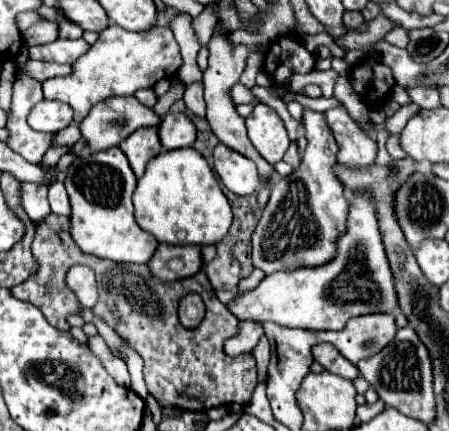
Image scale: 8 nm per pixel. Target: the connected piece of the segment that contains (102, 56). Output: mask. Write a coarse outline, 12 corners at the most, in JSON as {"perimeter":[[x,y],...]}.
{"perimeter":[[109,25],[71,77],[43,81],[81,123],[93,105],[173,77],[169,27]]}

